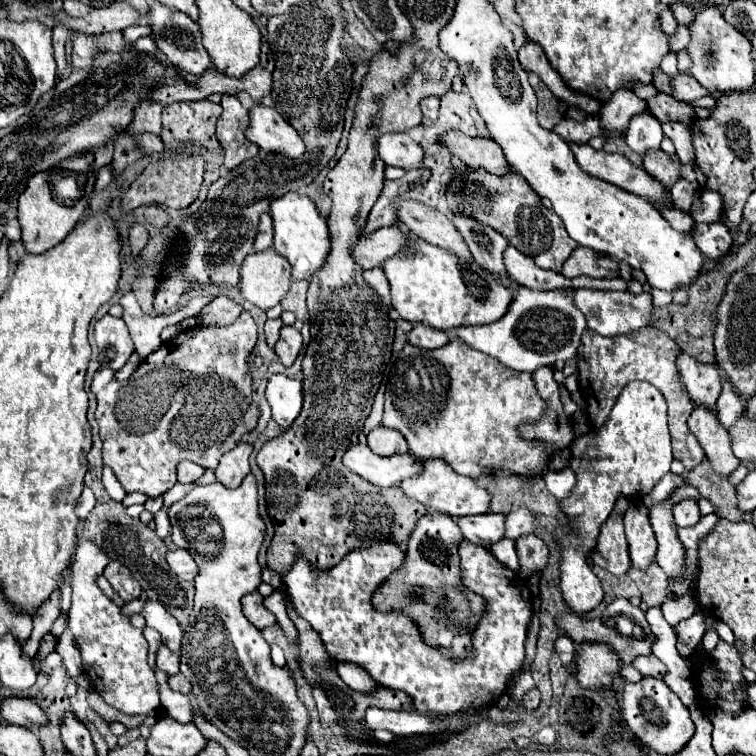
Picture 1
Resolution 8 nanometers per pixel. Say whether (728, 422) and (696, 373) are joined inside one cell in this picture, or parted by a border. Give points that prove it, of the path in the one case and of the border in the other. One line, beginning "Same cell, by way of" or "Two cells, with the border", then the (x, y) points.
Two cells, with the border (716, 413), (716, 403), (719, 394), (722, 390), (722, 375)

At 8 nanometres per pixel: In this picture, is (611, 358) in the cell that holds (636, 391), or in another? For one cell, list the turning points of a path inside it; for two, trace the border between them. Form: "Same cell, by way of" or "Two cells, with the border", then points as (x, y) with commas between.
Two cells, with the border (599, 431), (607, 422), (607, 418), (609, 418), (609, 414), (623, 388), (632, 381), (645, 381), (655, 386), (667, 403), (670, 435)

